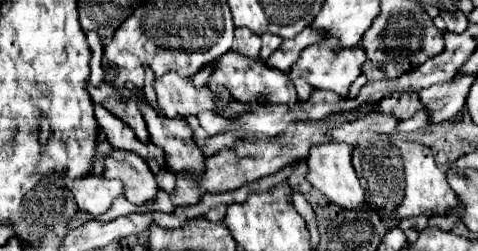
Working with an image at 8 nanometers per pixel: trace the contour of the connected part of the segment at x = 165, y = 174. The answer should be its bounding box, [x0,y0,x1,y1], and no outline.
[149,161,175,193]

